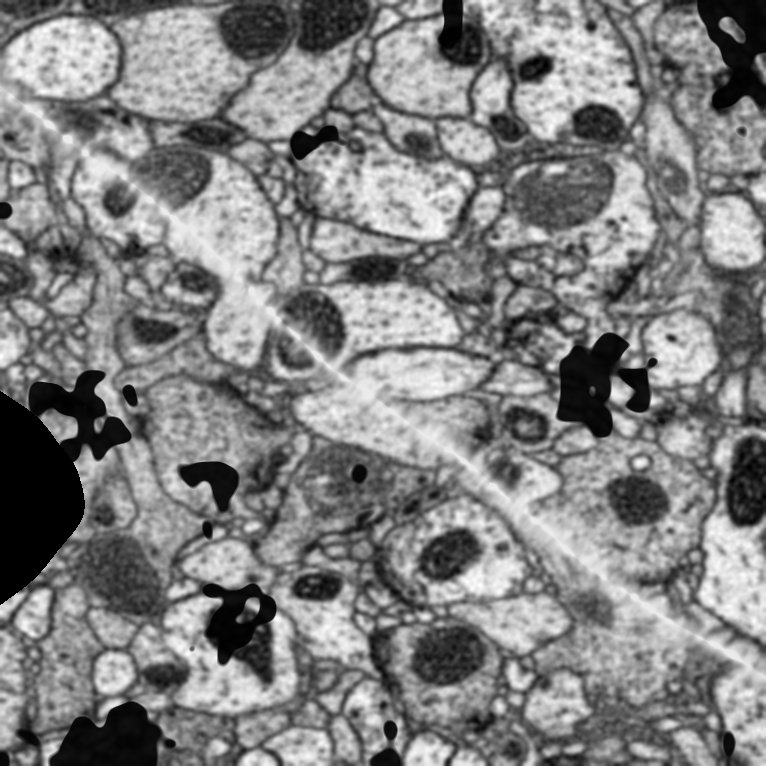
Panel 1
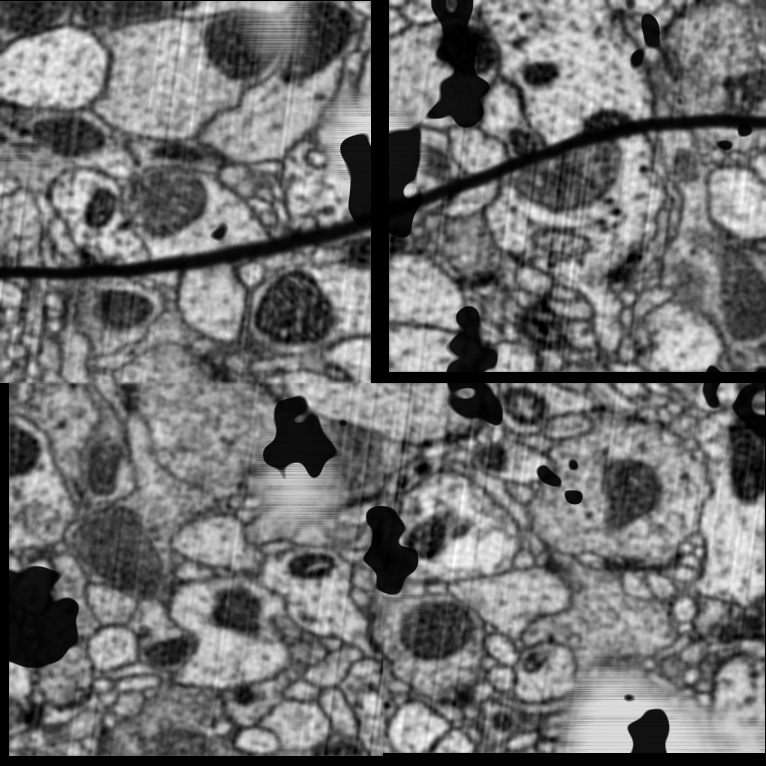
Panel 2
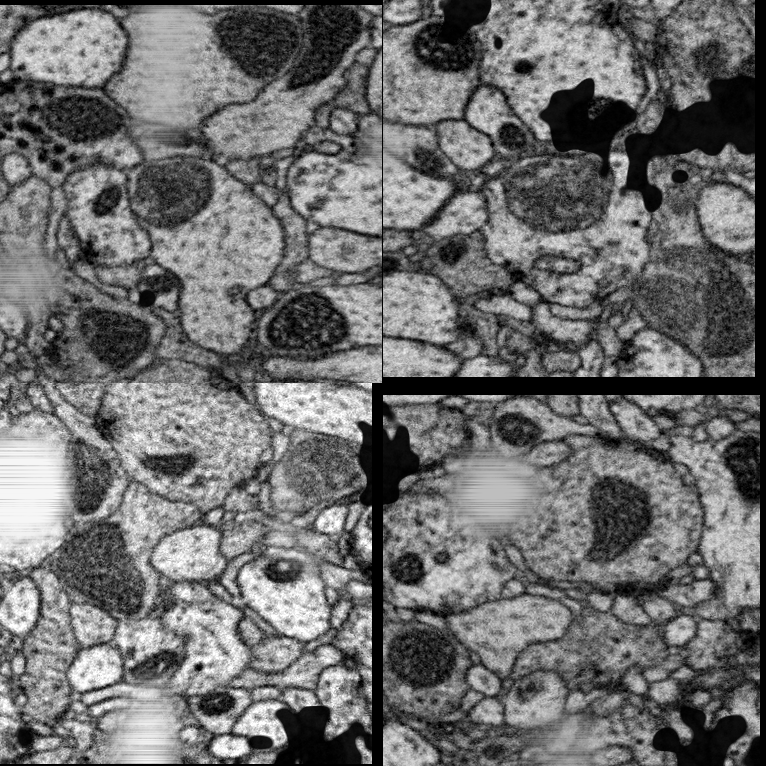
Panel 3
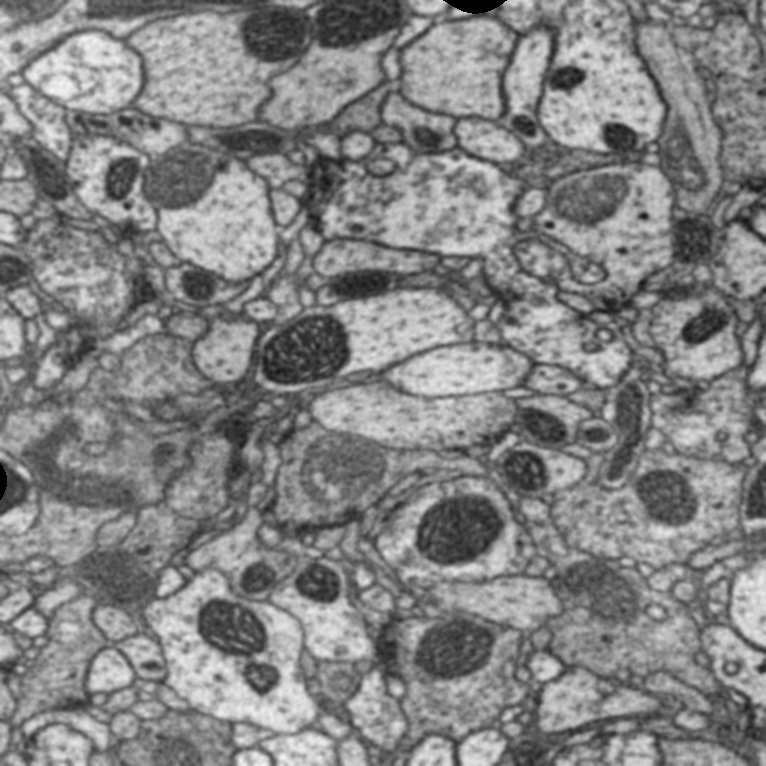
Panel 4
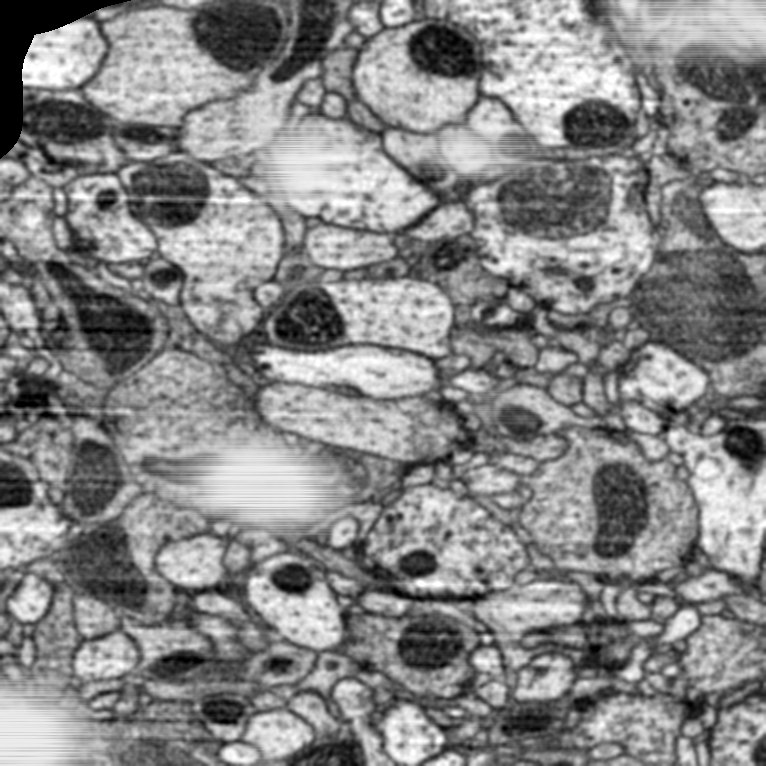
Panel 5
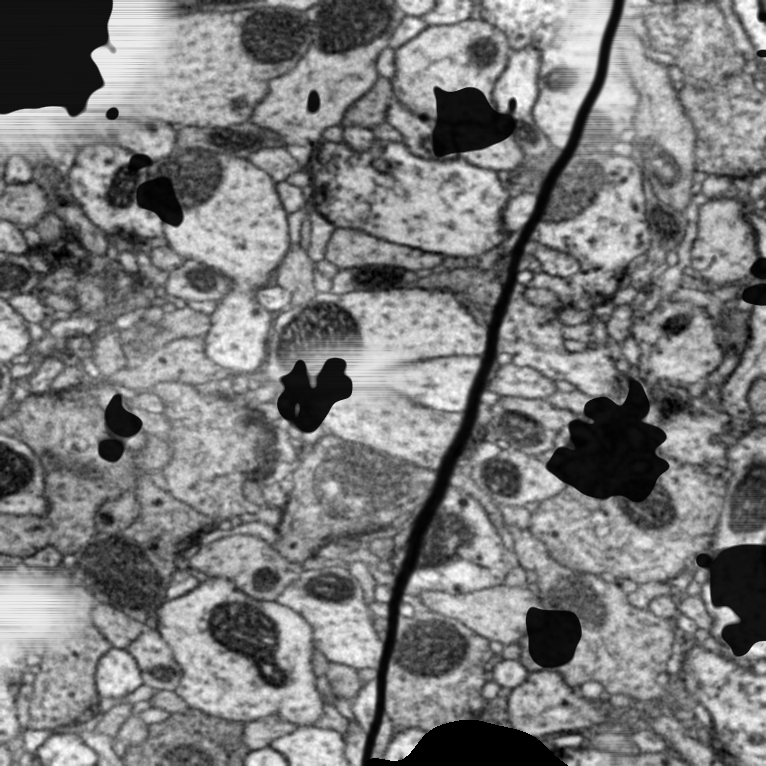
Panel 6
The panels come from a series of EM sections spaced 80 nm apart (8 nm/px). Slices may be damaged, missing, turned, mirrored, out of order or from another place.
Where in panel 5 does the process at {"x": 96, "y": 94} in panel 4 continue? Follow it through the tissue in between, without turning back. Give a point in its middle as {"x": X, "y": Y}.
{"x": 59, "y": 54}

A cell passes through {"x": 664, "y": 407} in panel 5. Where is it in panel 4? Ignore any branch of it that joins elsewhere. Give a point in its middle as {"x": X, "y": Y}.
{"x": 694, "y": 330}

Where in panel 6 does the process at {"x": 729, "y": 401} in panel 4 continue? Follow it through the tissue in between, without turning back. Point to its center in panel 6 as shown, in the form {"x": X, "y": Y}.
{"x": 684, "y": 433}

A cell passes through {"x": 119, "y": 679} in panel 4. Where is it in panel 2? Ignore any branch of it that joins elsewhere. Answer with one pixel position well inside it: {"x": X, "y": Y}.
{"x": 109, "y": 649}

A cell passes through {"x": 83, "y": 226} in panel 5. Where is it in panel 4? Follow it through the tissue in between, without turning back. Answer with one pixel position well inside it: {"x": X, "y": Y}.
{"x": 107, "y": 175}

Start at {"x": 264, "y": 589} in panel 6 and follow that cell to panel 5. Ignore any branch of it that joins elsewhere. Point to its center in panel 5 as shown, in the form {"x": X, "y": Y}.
{"x": 195, "y": 563}

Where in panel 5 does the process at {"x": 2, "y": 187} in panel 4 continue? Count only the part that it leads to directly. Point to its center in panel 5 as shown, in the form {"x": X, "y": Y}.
{"x": 104, "y": 335}

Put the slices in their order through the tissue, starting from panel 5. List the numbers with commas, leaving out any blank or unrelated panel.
5, 3, 2, 1, 6, 4

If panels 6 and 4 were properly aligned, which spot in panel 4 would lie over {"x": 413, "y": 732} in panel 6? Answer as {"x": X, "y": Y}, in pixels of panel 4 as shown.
{"x": 435, "y": 732}

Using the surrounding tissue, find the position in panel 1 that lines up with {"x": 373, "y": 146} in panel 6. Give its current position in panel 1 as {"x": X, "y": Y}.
{"x": 359, "y": 138}

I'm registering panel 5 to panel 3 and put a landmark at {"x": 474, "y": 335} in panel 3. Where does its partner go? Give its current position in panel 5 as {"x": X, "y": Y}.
{"x": 475, "y": 345}

